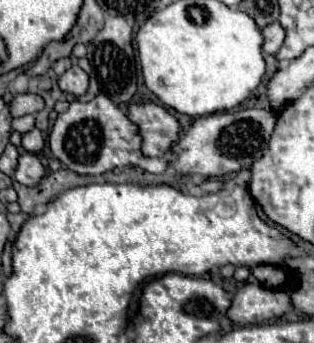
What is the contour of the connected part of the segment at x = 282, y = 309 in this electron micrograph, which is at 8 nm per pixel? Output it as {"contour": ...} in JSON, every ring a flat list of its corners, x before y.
{"contour":[[247,282,233,298,227,316,235,324,263,324,279,318,293,308,291,296,281,290,269,290,259,282]]}

